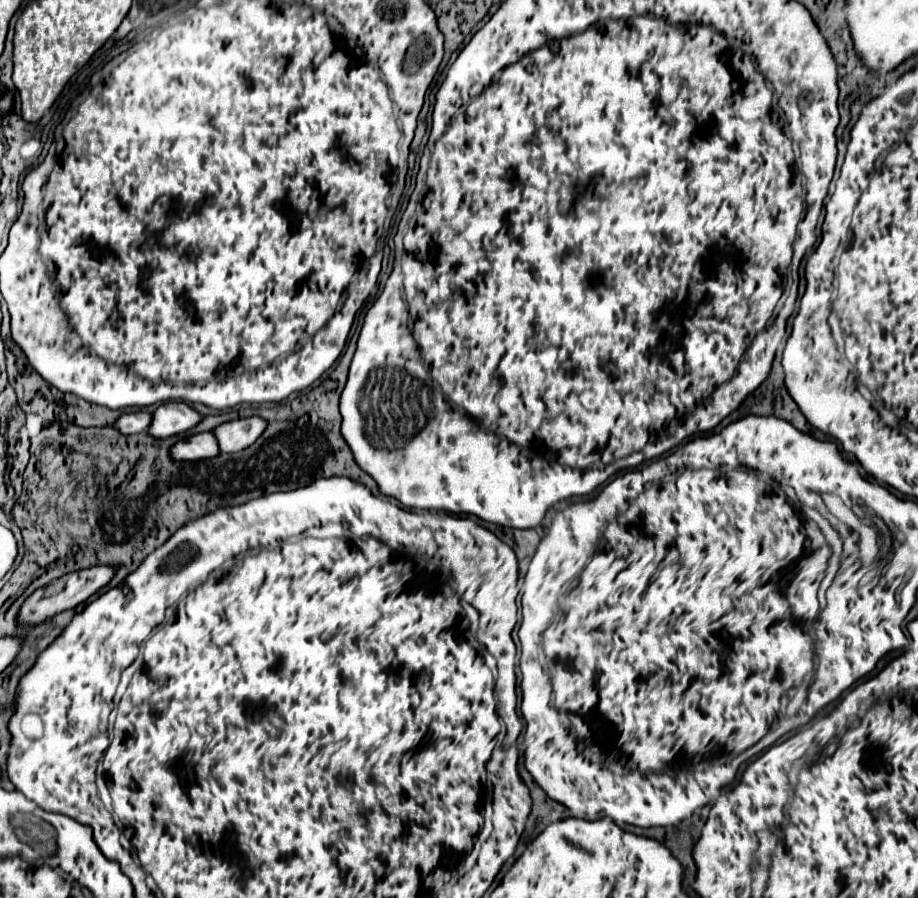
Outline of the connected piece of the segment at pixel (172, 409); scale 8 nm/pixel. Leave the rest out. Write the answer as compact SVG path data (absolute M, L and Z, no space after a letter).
M172 401L156 409L154 421L150 429L146 429L146 433L154 433L154 437L172 437L172 435L186 433L188 429L196 427L200 421L202 415L194 407L182 401Z

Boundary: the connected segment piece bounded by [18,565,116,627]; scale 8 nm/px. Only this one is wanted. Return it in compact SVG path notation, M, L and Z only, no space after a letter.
M98 565L98 567L90 567L90 569L84 569L84 571L76 571L76 573L68 573L56 581L52 581L50 585L38 589L32 597L28 597L20 609L20 615L18 615L18 621L22 625L38 625L42 621L48 621L50 617L54 617L56 613L60 611L66 611L66 609L74 609L76 605L84 603L90 595L94 595L96 591L100 591L104 585L108 585L112 581L112 577L116 575L116 567L114 565Z

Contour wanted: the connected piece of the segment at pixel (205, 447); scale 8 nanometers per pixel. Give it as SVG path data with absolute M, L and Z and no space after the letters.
M196 433L190 435L182 441L178 441L178 445L174 445L172 449L174 457L178 457L178 461L194 461L194 459L210 459L220 455L220 447L218 447L218 439L214 437L214 433Z

